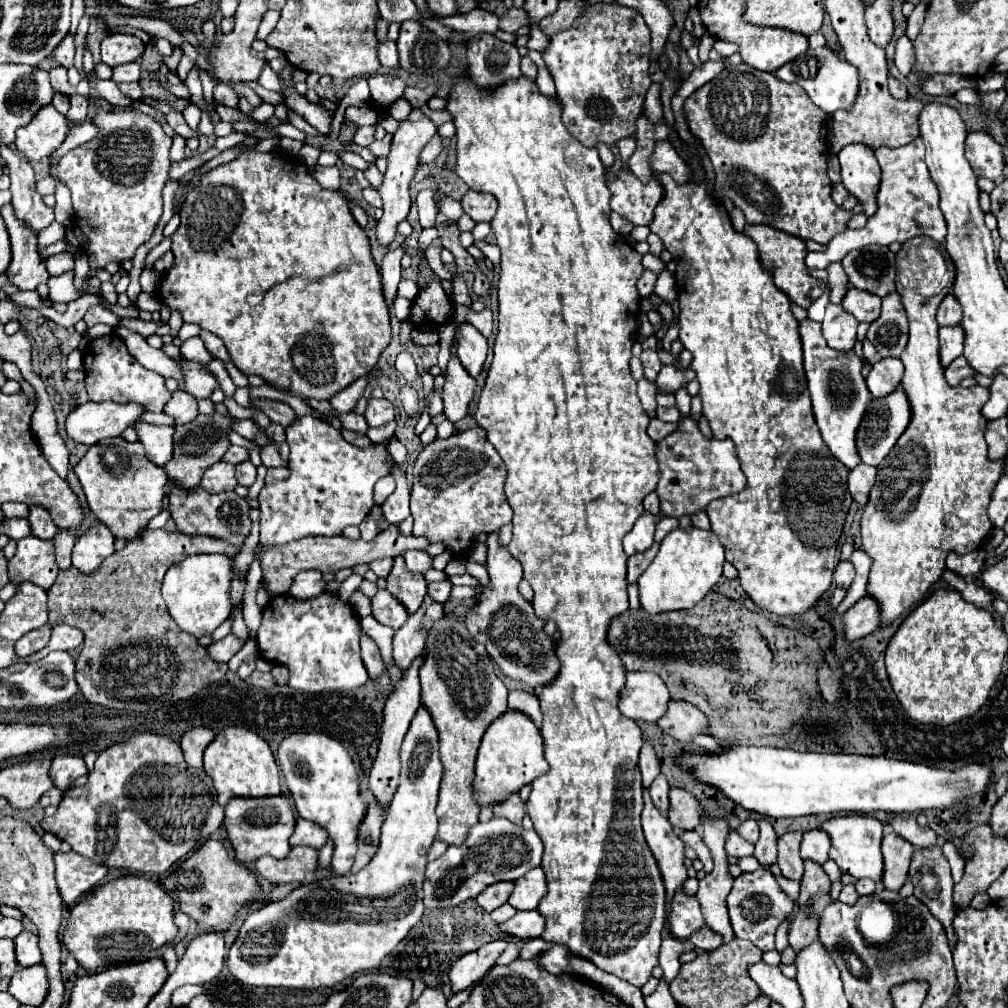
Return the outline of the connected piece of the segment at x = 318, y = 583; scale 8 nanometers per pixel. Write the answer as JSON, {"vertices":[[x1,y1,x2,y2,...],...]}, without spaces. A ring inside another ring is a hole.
{"vertices":[[302,571,296,579,294,585,290,587,290,595,296,599,314,599,322,595,326,581,322,579,322,573,318,571]]}

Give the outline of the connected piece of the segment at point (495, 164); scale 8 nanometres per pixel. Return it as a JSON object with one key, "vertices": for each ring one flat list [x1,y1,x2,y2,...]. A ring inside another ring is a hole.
{"vertices":[[458,75,454,77,454,87,450,91,450,97,446,97,446,107,444,111,448,111,452,115,452,123,456,127,456,175,470,187,470,189,480,189,484,193,492,193,498,201,498,211,492,219,492,231,496,235,496,245,500,247,502,251,502,271,500,271,500,281,498,281,498,299,500,299,500,311,498,311,498,335,496,335,496,341,494,341,494,359,492,359,492,365,490,365,490,371,488,371,488,379,486,379,486,385,482,389,482,395,480,395,480,401,478,401,478,409,476,409,476,421,482,429,488,431,488,441,494,445,494,449,498,451,498,455,502,457,502,461,506,463,506,497,508,497,508,503,510,507,514,509,514,517,512,517,512,525,514,525,514,531,512,531,512,541,508,545,510,553,520,559,520,563,526,563,526,581,532,585,534,589,534,599,532,599,532,607,536,611,536,615,542,619,542,621,554,621,556,627,558,627,558,633,560,633,560,641,556,643,556,657,560,661,560,671,558,675,554,677,552,683,544,685,538,699,540,699,540,707,542,707,542,715,544,715,544,721,542,721,542,737,544,737,544,753,546,753,546,761,550,763,550,771,542,777,538,777,536,781,532,781,532,793,530,793,530,799,526,803,526,813,530,815,532,823,534,823,534,829,540,833,540,839,544,843,544,857,542,857,542,865,544,865,544,873,546,873,546,885,548,885,548,893,546,897,540,901,538,909,540,913,546,917,546,931,542,933,542,939,546,941,552,941,552,943,562,943,570,949,570,953,574,955,580,955,580,957,586,957,590,961,594,961,600,969,608,971,608,973,614,973,618,975,620,979,636,985,636,987,642,987,648,977,652,975,652,969,658,965,658,951,660,951,660,941,662,941,662,929,664,929,664,923,666,923,666,889,664,889,664,881,660,881,660,869,656,869,656,859,652,857,652,851,648,849,648,843,634,843,634,859,620,859,620,855,626,855,622,849,622,853,612,853,612,851,602,851,602,843,628,843,628,851,630,851,630,835,632,835,632,827,642,827,640,825,640,813,642,813,642,781,640,781,640,769,638,769,638,753,640,753,640,747,642,747,642,731,638,727,636,721,624,717,618,709,618,701,620,701,620,689,624,687,624,681,626,681,626,669,624,669,624,663,620,661,620,655,616,653,616,649,612,649,612,645,608,645,608,625,612,623,612,617,620,617,620,613,626,613,628,611,628,581,626,581,626,553,624,553,624,547,622,547,622,539,624,535,628,533,628,529,632,529,634,521,644,513,644,507,642,507,642,499,652,493,656,489,656,483,658,483,658,465,656,465,656,457,654,457,654,441,648,437,646,433,646,427,648,427,648,415,646,411,642,409,642,403,636,395,636,379,632,377,632,371,630,371,630,357,632,357,632,343,636,341,636,335,638,335,638,329,636,329,636,311,638,311,638,301,640,301,640,295,638,295,638,289,636,289,636,281,640,279,644,267,642,267,642,255,638,251,634,251,634,247,628,245,628,241,618,235,612,225,610,225,610,191,608,191,608,185,606,185,606,167,602,165,600,161,600,155,598,155,598,149,590,149,590,147,584,147,580,145,580,141,576,141,576,137,572,137,572,133,568,133,568,127,564,125,562,121,562,105,560,105,560,99,558,97,548,97,544,93,540,93,536,81,532,81,530,77,518,77,518,79,508,79,504,81,502,85,494,87,494,89,482,89,478,87,470,75]]}

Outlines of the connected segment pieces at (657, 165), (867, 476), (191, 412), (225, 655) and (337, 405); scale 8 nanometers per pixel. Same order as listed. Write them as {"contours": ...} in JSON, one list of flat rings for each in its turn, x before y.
{"contours":[[[658,143,652,153,652,171,654,173,670,173,678,183,686,183,690,179,690,171,686,163,680,159,676,149,670,143]],[[860,463,848,475,848,489,850,489,852,495,856,495,856,493,868,495,872,485,874,485,874,481,876,481,876,467]],[[176,389,172,393,172,399,166,403,164,413,174,419,174,425,186,425,198,417,198,403,188,391]],[[226,635,224,639,220,639,220,641,214,641,212,645,208,645,208,655,214,659,214,661,230,661,230,657,236,653,236,651,240,651,242,649,242,641,236,637,236,635]],[[360,377,360,379,354,381,352,385,348,385,344,391,340,391,338,395,334,395,334,397,330,399,330,405,332,405,338,413,352,413,354,407,356,407,356,403,358,403,358,399,362,397,366,385,368,385,366,377]]]}

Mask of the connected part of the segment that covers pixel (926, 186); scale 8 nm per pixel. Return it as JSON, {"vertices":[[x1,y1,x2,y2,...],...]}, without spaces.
{"vertices":[[916,137,912,143,898,147,898,149,876,149,876,159,882,167,882,183,876,195,878,201,878,211,868,219,866,227,862,229,848,229,840,235,836,235,830,243,828,243,828,251,826,253,816,253,810,251,806,255,806,265,810,269,826,269,826,265,834,263,834,261,842,261,846,253,850,253,852,249,860,249,864,245,890,245,894,241,898,243,906,243,912,237,918,235,926,235,932,241,936,241,938,245,944,245,944,237,946,237,946,221,944,215,940,213,938,207,938,189,936,183,932,181,926,163,924,163,924,141,920,141,920,137]]}

